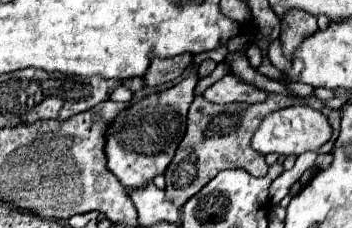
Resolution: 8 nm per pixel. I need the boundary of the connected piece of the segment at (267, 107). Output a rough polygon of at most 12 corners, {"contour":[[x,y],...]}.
{"contour":[[268,92],[258,104],[194,98],[186,134],[166,168],[180,208],[220,170],[266,176],[250,146],[278,108],[324,110],[316,96]]}

